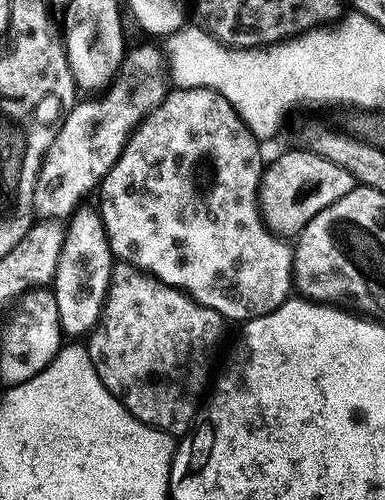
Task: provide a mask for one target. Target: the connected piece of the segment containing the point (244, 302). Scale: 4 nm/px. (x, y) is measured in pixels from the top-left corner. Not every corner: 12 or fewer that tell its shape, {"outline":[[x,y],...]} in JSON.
{"outline":[[172,89],[103,177],[120,263],[242,324],[293,294],[260,143]]}

